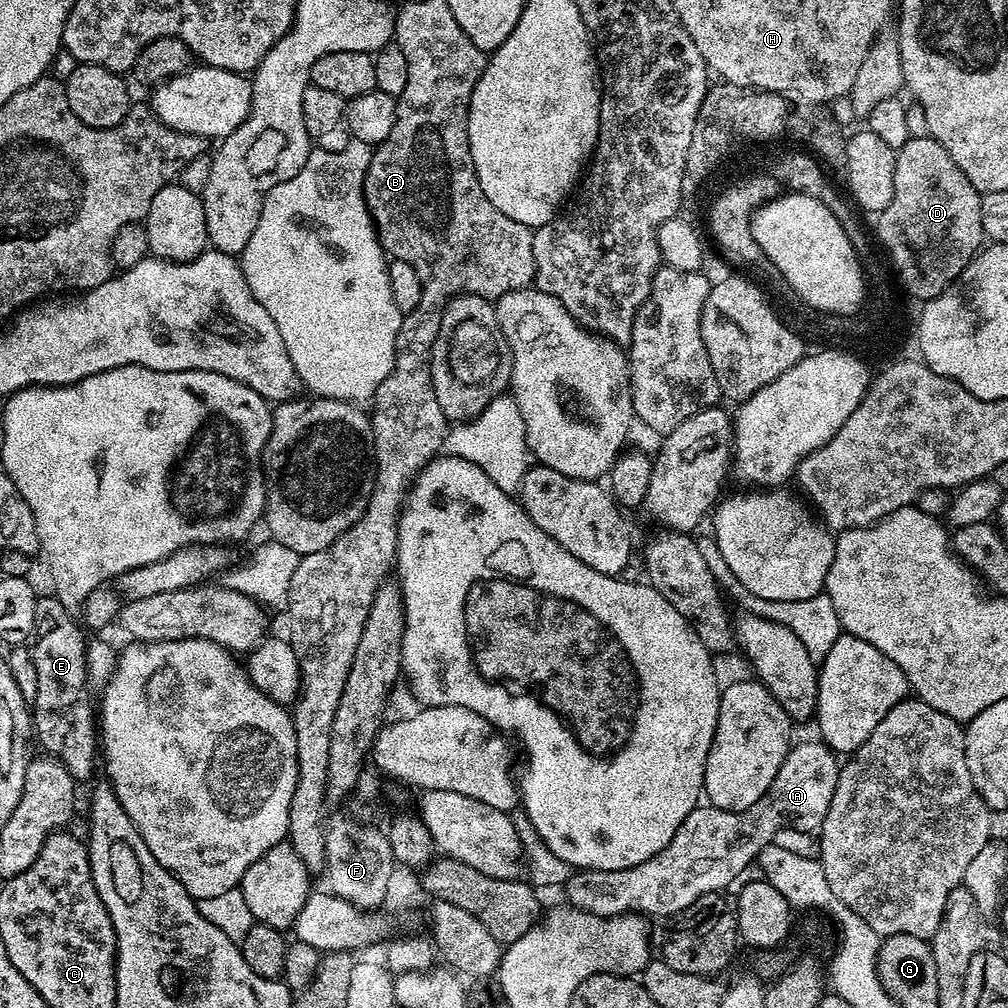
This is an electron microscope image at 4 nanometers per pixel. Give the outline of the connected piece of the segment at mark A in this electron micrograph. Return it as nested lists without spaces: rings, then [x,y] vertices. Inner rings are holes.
[[[815,741],[795,743],[775,774],[774,782],[746,810],[723,811],[699,804],[654,858],[626,870],[581,869],[571,873],[564,885],[567,903],[598,916],[638,913],[650,918],[671,918],[707,893],[723,891],[736,874],[755,861],[764,846],[773,843],[772,832],[782,828],[819,831],[837,788],[841,765],[827,744]]]

